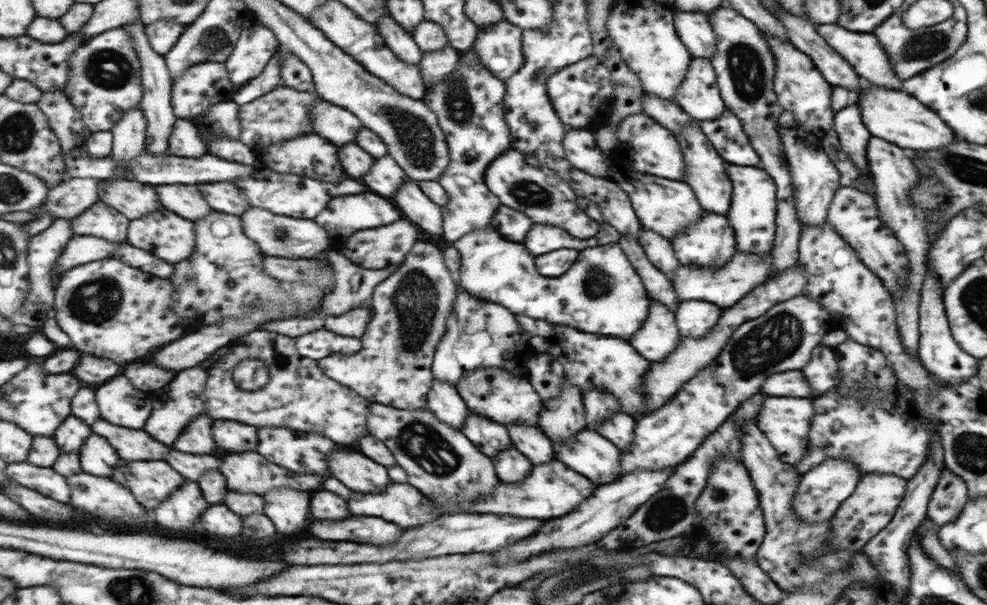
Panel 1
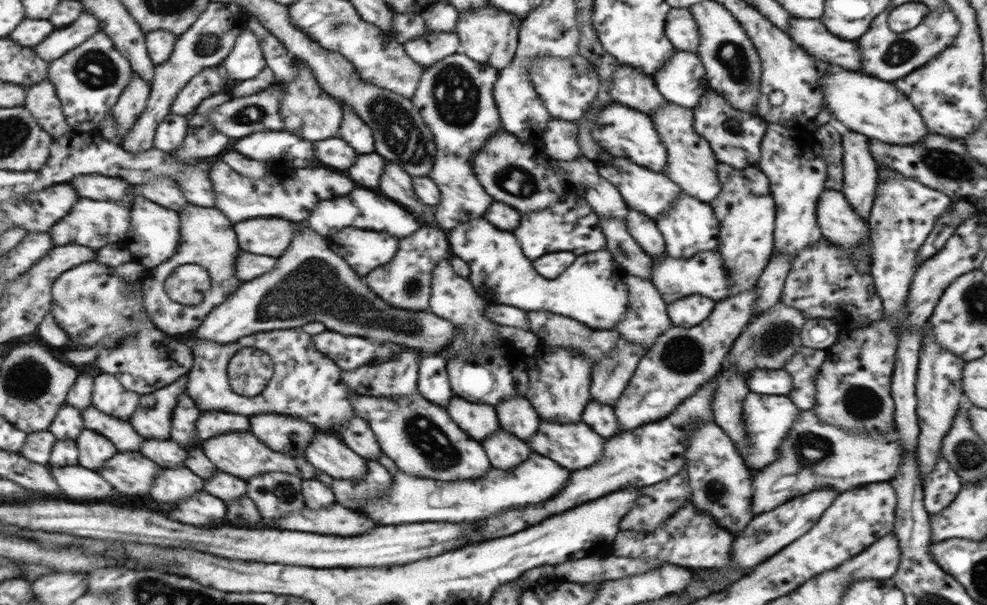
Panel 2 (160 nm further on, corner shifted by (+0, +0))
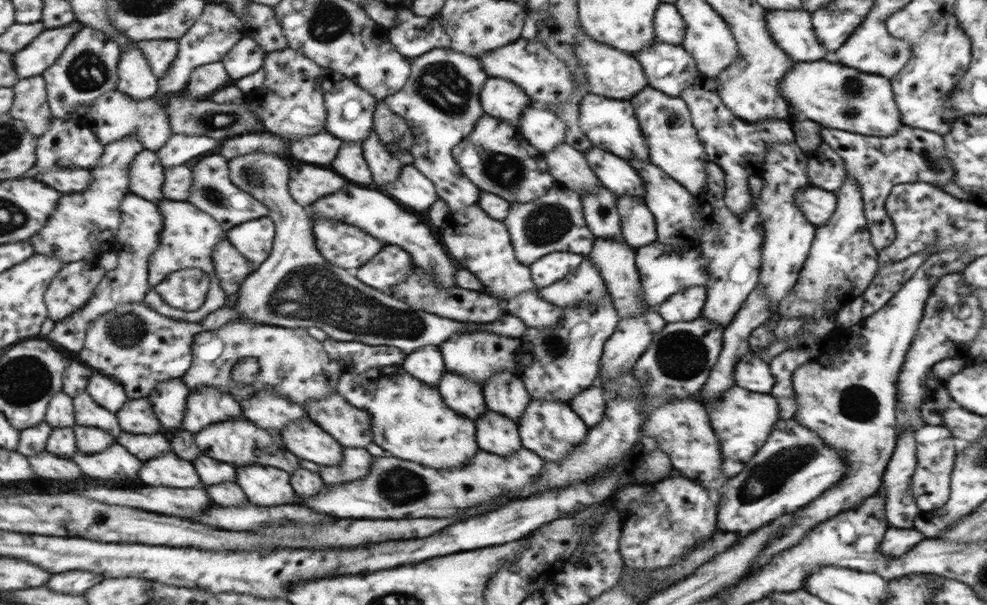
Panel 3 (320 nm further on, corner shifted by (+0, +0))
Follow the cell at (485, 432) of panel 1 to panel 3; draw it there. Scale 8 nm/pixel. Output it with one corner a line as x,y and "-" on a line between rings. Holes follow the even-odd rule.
446,369
441,373
435,387
450,408
473,422
476,422
480,414
487,410
480,387
464,376

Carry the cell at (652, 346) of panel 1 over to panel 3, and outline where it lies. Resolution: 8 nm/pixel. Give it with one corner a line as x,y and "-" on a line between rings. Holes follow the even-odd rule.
595,237
593,250
586,254
592,262
599,267
600,274
607,285
607,293
615,304
616,313
619,319
636,317
651,309
651,306
644,306
640,300
640,275
637,274
634,251
626,243
615,239
602,239

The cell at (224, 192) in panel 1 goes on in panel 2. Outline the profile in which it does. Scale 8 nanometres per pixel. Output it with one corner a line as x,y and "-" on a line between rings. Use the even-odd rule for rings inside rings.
203,169
181,173
175,179
191,205
215,208
214,186

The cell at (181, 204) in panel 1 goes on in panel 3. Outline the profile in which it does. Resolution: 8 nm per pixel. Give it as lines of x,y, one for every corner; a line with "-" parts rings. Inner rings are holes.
143,150
131,168
132,192
159,204
164,195
166,169
155,151

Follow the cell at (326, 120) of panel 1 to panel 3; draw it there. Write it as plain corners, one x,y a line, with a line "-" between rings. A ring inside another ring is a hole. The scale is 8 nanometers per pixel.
287,46
284,49
274,50
265,57
264,70
267,71
267,80
261,90
254,93
249,98
253,108
267,130
275,132
275,135
285,136
285,140
293,138
305,138
305,136
315,136
319,132
327,131
325,109
325,96
321,87
324,69
308,56
301,54

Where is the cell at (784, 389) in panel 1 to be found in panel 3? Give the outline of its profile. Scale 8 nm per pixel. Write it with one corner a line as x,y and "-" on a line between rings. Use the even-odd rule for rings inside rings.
749,352
735,363
733,378
735,386
759,394
768,394
774,383
768,363

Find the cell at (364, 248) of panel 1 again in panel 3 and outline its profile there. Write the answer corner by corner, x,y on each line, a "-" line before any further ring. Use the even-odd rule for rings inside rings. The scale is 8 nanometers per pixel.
322,218
315,232
316,245
325,260
356,270
377,257
385,243
358,226

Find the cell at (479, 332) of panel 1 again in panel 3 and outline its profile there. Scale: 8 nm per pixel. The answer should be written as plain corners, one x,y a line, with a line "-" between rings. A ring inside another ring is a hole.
349,182
338,193
330,194
313,203
309,208
309,213
317,224
322,218
339,220
368,231
385,244
403,247
408,254
411,254
415,266
432,274
438,287
446,289
455,285
456,269
451,266
448,253
437,244
429,228
421,223
419,218
415,218
411,210
401,206
382,190
369,189

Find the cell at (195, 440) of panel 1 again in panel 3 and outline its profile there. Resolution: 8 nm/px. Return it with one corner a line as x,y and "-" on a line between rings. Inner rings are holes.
183,378
159,383
148,396
153,402
153,410
157,410
157,416
167,429
179,429
183,426
189,396
189,388

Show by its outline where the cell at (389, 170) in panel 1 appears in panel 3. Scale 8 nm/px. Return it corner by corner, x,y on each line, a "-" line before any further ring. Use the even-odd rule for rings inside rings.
344,142
344,148
337,153
336,160
328,167
360,186
375,181
372,170
364,157
363,146
359,142

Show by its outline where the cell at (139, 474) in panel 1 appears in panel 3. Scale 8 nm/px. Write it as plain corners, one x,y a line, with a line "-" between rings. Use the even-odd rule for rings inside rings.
115,443
98,453
77,451
72,458
89,477
103,480
137,480
141,460
125,450
122,444

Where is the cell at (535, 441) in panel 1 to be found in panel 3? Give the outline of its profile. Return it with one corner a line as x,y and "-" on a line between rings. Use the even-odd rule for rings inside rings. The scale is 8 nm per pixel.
501,371
486,378
479,386
486,408
518,421
530,396
517,373

